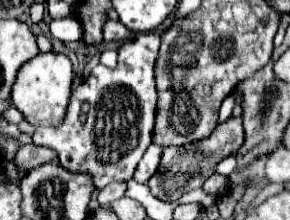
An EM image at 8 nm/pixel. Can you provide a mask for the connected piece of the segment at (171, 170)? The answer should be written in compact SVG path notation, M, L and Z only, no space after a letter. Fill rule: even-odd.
M230 116L224 124L218 124L214 128L214 132L200 140L200 142L192 142L186 146L178 146L178 148L164 148L164 156L160 162L160 172L156 172L156 176L152 176L152 180L148 180L148 186L152 190L154 196L158 196L158 190L162 190L164 194L182 194L186 190L190 190L194 184L192 180L200 180L200 178L208 178L216 172L216 166L222 158L234 154L242 144L244 144L244 128L242 128L242 118L234 118Z

